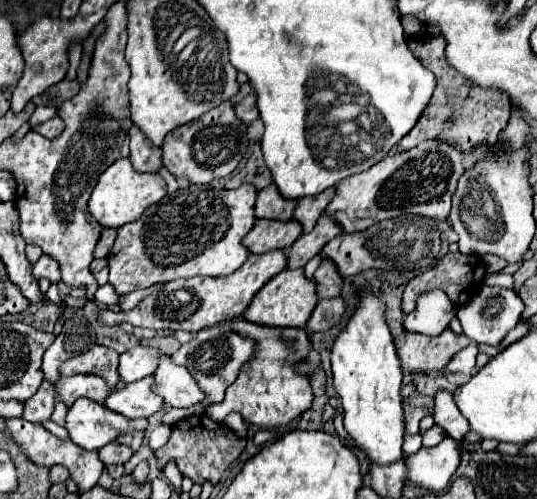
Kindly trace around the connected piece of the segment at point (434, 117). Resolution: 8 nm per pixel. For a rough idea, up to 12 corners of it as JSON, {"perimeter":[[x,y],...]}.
{"perimeter":[[444,37],[410,39],[436,91],[396,145],[442,139],[462,151],[496,143],[510,119],[498,89],[446,65]]}

